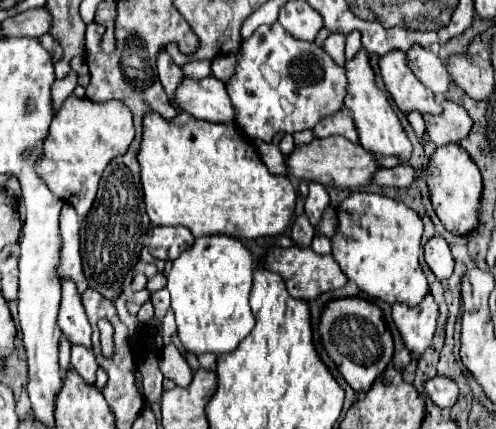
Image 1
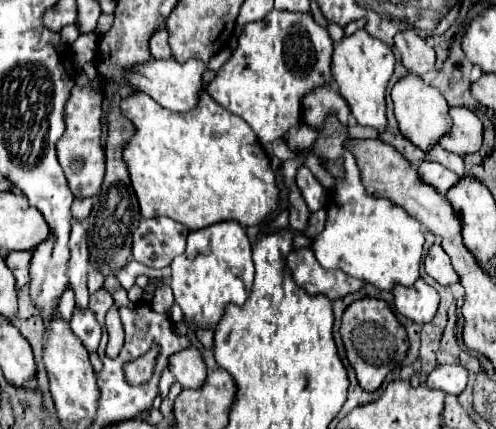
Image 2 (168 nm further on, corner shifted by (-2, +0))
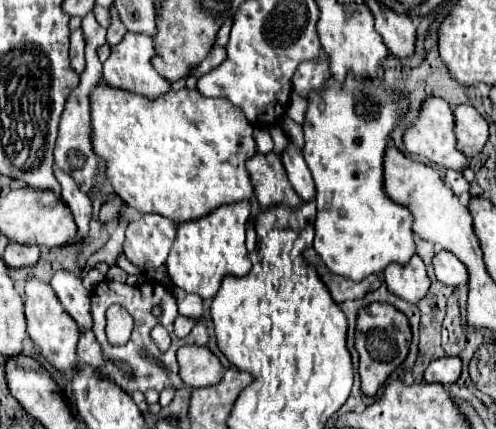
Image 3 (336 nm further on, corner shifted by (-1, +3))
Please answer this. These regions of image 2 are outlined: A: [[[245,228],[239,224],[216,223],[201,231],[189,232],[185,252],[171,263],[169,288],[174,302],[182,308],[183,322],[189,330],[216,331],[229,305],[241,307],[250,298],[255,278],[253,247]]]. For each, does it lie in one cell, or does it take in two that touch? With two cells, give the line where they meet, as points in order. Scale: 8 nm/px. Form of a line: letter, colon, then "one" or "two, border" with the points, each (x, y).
A: one

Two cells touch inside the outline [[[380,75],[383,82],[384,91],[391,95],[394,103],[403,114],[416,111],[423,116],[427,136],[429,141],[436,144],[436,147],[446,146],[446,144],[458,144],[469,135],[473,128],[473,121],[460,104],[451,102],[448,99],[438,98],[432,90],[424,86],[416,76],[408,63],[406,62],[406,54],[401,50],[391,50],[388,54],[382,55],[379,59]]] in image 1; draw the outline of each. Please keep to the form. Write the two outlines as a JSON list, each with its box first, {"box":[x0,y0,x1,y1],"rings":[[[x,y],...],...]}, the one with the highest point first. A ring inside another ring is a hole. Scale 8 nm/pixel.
[{"box":[379,50,443,115],"rings":[[[391,50],[379,59],[380,75],[384,91],[391,95],[394,103],[403,114],[416,111],[425,114],[440,115],[443,111],[438,96],[424,86],[408,63],[406,54],[401,50]]]},{"box":[423,98,473,147],"rings":[[[440,98],[443,111],[440,115],[423,116],[429,141],[436,147],[458,144],[469,135],[473,121],[460,104]]]}]

